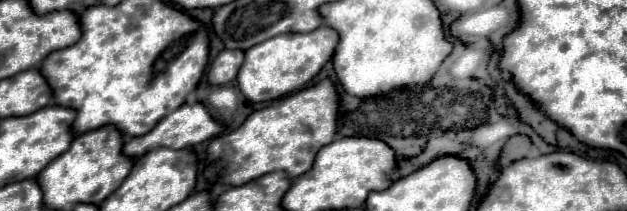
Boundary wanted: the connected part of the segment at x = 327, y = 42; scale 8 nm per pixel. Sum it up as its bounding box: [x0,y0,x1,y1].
[236,25,338,103]

